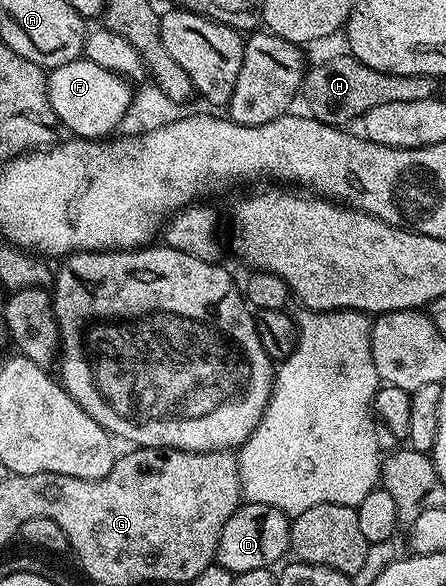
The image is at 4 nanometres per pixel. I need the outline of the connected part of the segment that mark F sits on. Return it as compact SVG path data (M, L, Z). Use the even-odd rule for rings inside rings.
M84 57L52 68L47 78L51 109L55 109L62 128L79 139L100 141L112 136L120 128L135 92L129 79Z

